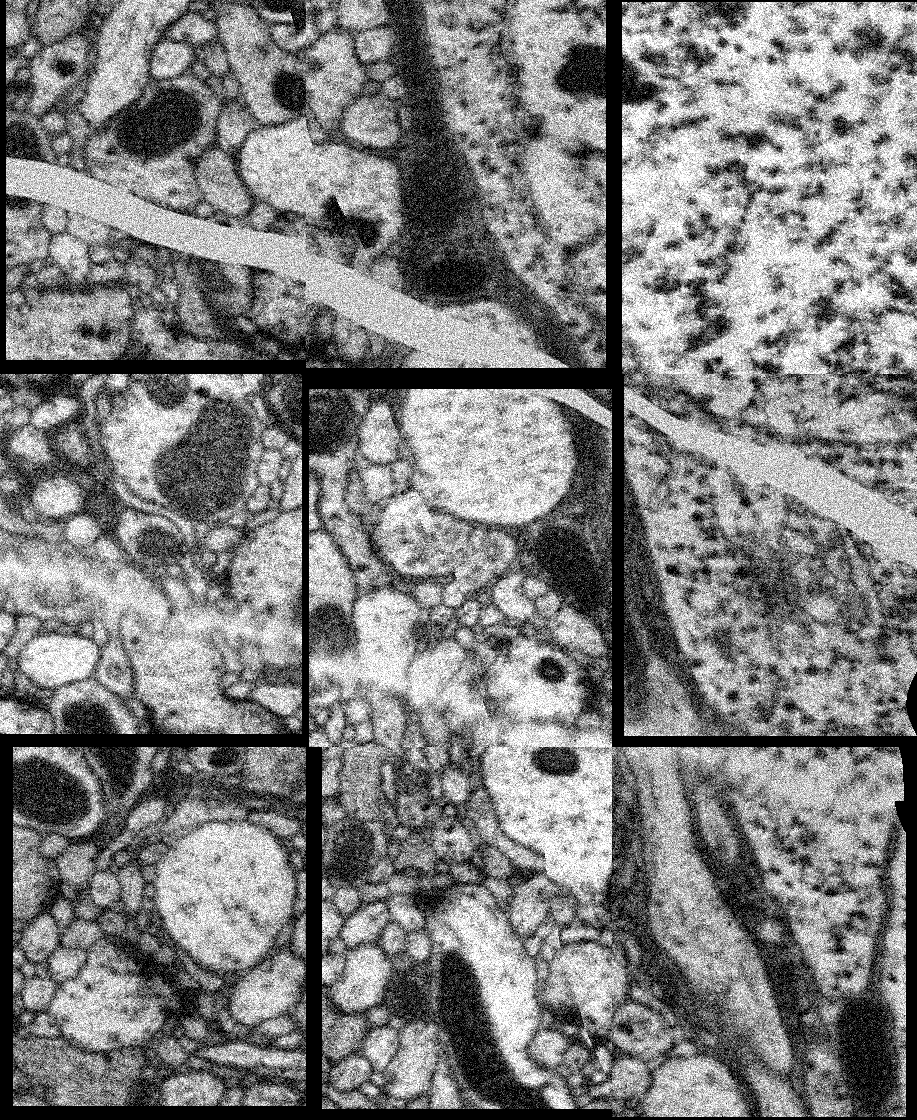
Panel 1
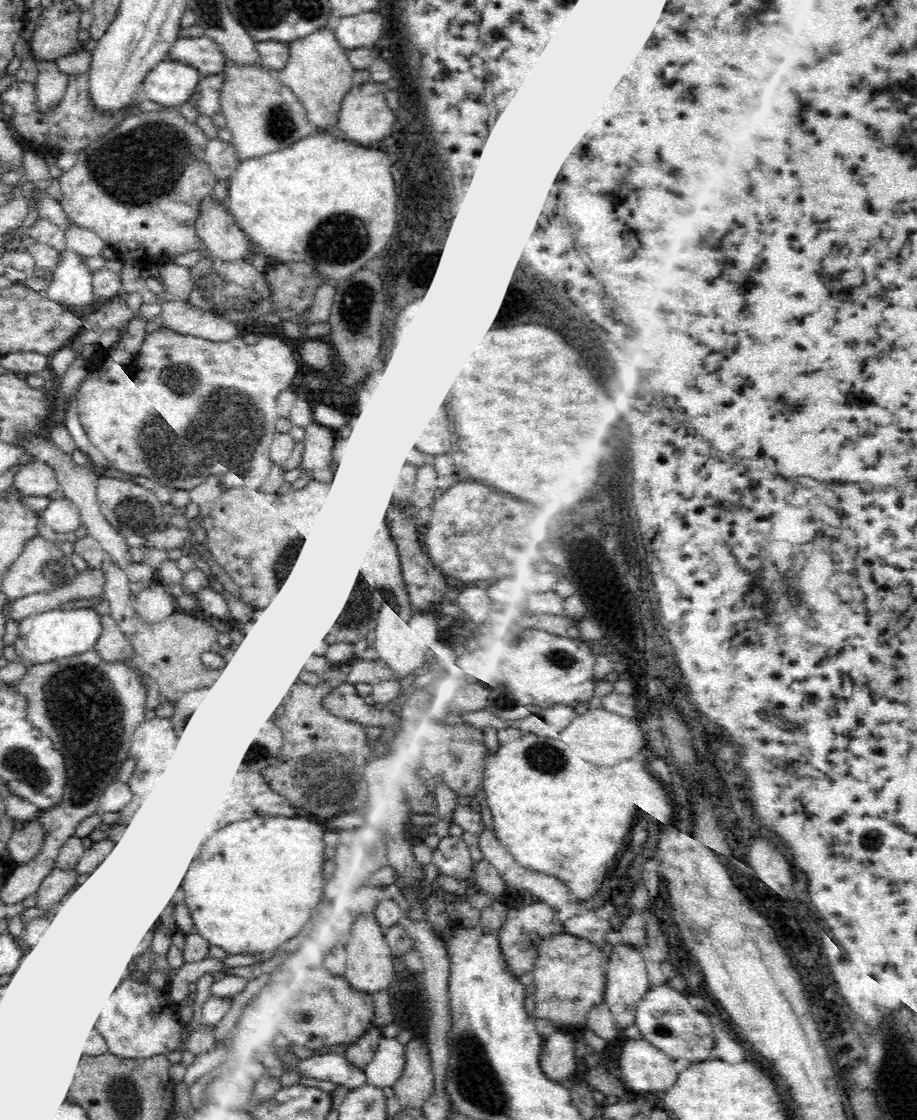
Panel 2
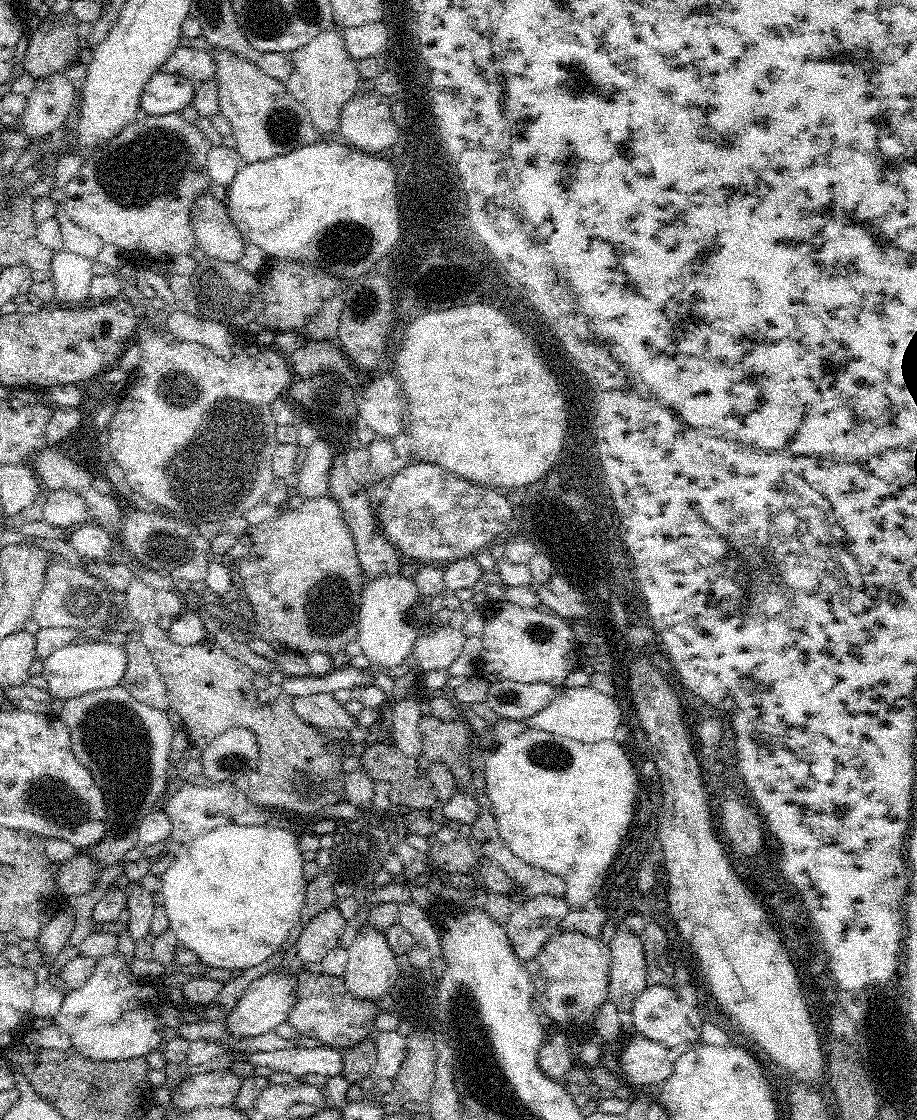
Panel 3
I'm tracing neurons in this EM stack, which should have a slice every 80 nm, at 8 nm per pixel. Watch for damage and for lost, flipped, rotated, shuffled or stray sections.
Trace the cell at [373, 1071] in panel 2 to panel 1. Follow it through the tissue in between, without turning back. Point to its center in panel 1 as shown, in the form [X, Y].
[381, 1043]

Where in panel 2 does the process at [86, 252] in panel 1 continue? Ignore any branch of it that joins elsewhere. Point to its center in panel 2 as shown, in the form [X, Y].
[71, 286]

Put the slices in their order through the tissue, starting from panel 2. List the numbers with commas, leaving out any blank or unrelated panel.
2, 3, 1

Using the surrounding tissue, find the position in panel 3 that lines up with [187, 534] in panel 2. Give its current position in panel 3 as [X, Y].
[219, 566]

